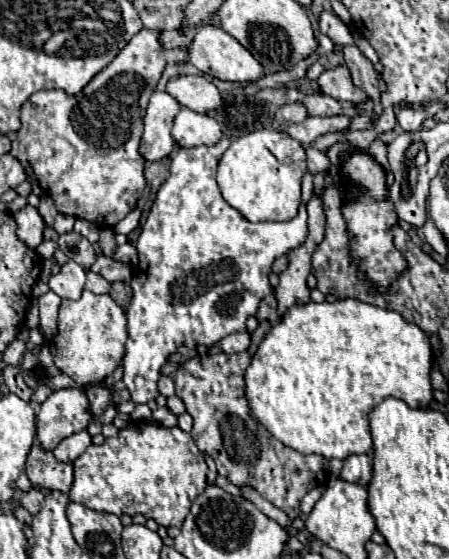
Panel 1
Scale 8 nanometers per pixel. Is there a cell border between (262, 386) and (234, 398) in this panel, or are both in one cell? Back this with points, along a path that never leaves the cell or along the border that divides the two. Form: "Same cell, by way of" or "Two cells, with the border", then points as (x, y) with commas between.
Two cells, with the border (252, 354), (250, 365), (243, 373), (247, 403), (252, 416), (262, 426), (265, 426), (274, 438), (278, 439)

